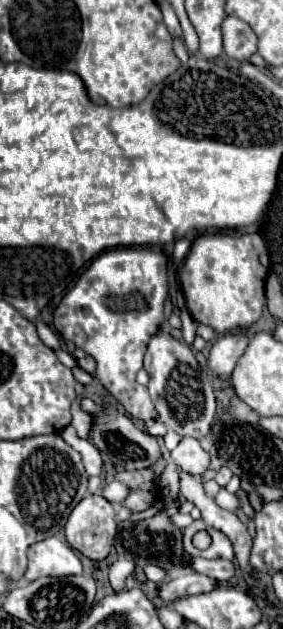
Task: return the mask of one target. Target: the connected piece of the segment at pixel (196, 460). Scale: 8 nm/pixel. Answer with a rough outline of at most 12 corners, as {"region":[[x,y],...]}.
{"region":[[184,437],[170,453],[190,475],[204,475],[210,455],[194,437]]}

